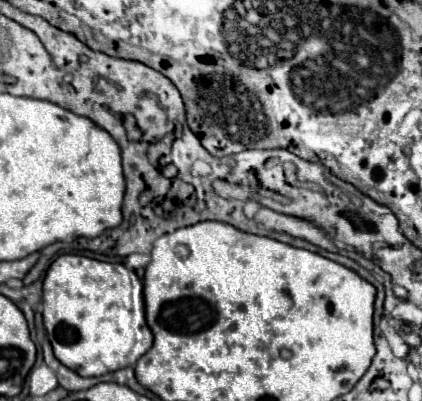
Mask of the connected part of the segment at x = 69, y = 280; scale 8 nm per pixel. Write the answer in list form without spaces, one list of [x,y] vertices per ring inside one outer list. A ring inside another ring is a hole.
[[[75,252],[60,254],[43,279],[42,302],[44,328],[54,356],[62,364],[68,364],[72,372],[80,372],[80,376],[102,376],[134,366],[154,344],[154,336],[146,324],[142,279],[120,262],[100,262]]]

